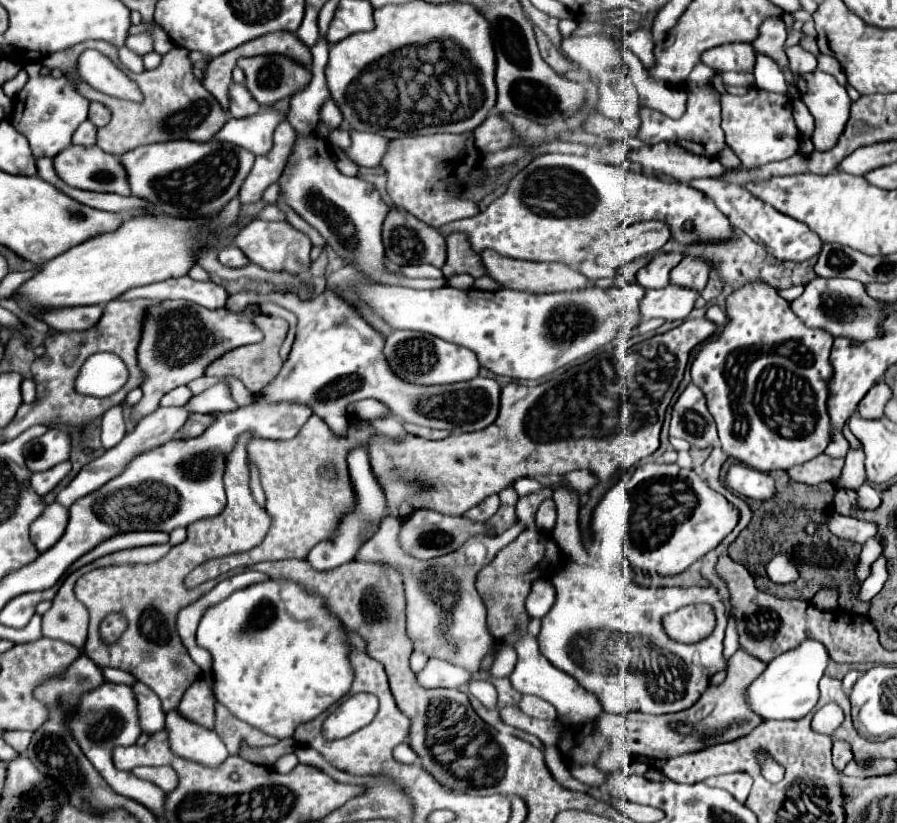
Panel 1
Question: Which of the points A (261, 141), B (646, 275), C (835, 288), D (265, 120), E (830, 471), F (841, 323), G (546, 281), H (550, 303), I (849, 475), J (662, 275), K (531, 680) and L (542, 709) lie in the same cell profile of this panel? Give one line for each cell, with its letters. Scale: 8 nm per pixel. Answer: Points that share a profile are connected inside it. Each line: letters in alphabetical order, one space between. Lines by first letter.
A D
B J
C F
E
G
H
I
K
L

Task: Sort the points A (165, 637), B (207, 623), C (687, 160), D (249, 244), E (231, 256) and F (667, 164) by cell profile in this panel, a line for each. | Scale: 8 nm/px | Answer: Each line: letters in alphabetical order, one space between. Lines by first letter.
A
B
C F
D
E

